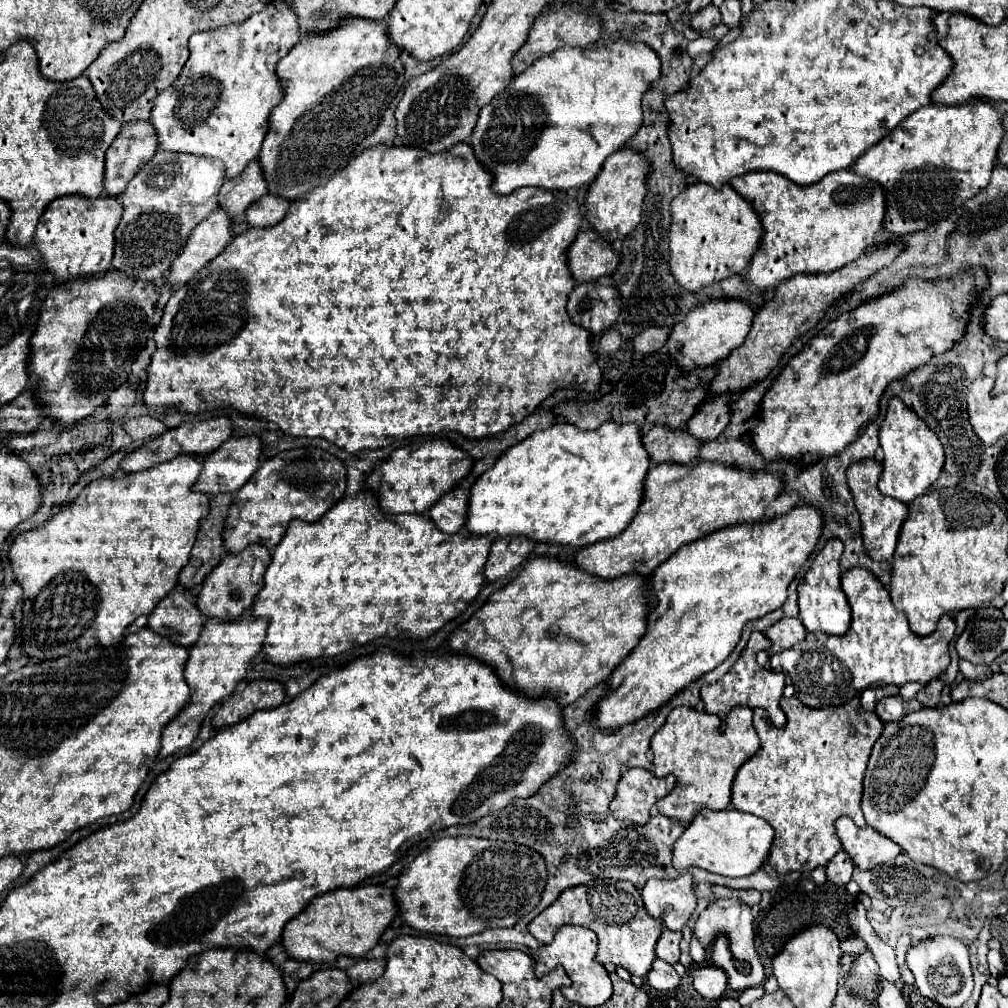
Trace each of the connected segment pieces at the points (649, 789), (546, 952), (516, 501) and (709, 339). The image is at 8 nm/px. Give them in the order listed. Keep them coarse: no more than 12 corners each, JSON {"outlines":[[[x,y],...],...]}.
{"outlines":[[[628,769],[610,803],[618,821],[646,825],[666,779]],[[562,927],[542,947],[536,975],[562,965],[572,979],[560,991],[582,1007],[612,995],[608,971],[594,961],[598,937]],[[636,423],[534,431],[476,479],[466,529],[574,547],[638,513]],[[712,299],[674,325],[682,371],[708,367],[744,343],[756,311]]]}

